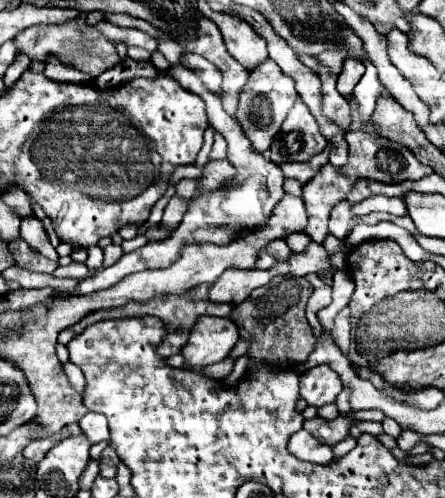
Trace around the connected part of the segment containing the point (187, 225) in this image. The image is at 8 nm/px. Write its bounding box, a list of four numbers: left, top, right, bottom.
[68,65,286,295]

